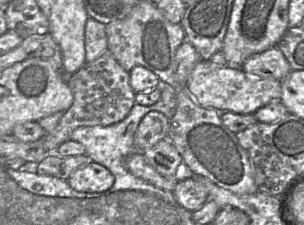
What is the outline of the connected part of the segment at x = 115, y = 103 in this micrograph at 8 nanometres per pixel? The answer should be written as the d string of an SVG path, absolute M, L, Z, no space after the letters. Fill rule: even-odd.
M109 50L72 74L68 85L73 93L73 103L64 112L55 130L43 137L47 150L57 150L78 127L108 126L122 121L135 105L136 93L130 85L129 72L123 69Z

